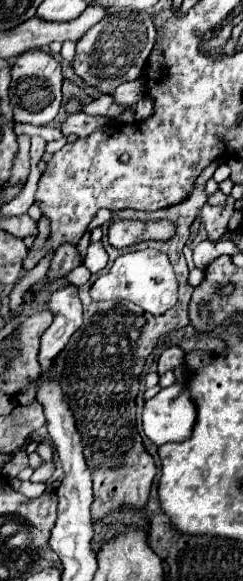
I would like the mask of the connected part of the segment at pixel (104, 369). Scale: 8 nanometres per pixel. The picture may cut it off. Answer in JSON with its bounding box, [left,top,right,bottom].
[42,160,222,520]

